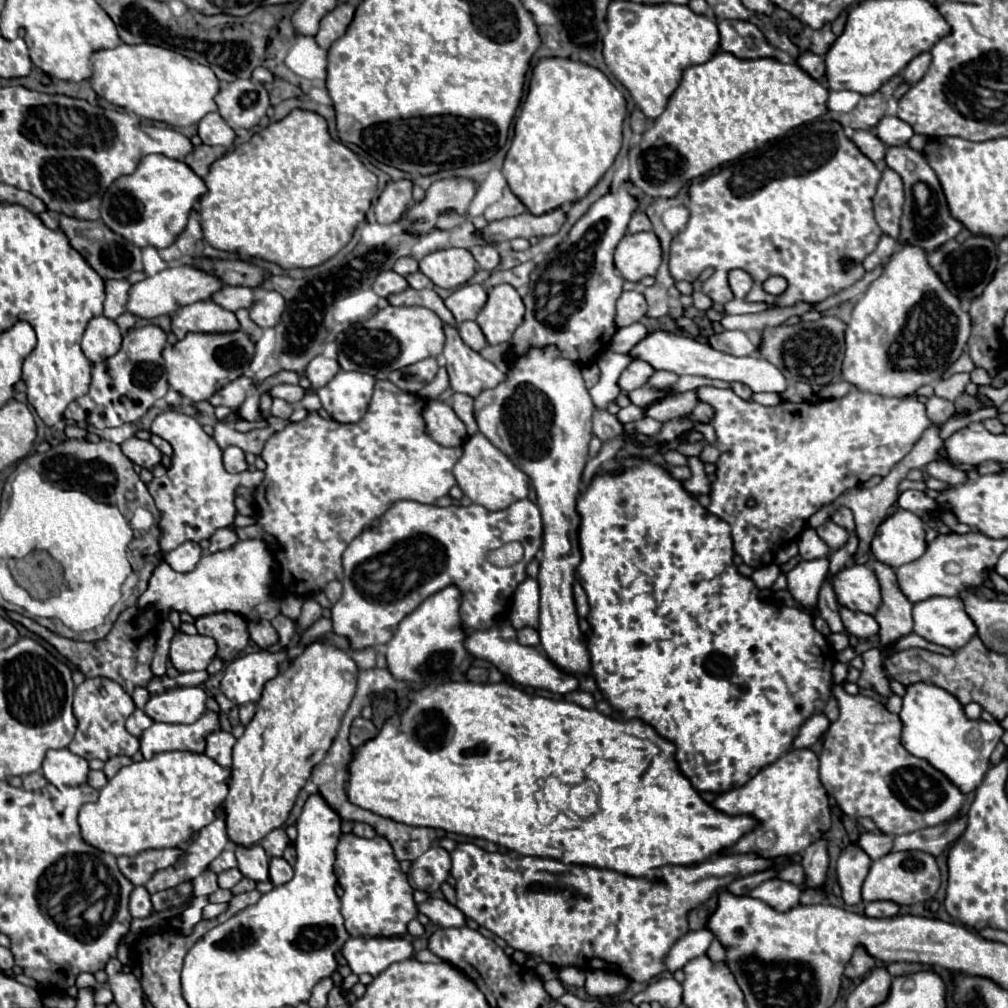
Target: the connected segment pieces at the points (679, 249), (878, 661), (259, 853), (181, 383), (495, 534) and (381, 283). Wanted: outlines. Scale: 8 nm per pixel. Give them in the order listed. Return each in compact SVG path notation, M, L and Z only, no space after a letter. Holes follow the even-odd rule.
M817 120L817 122L809 122L809 124L803 124L795 130L791 130L787 136L779 138L779 140L773 140L769 144L765 144L763 148L755 150L755 152L749 152L745 156L741 156L739 160L731 162L729 166L723 166L719 172L715 174L709 174L705 176L703 180L697 180L689 186L689 222L685 226L683 232L679 232L673 240L671 240L671 254L669 254L669 272L673 276L673 280L687 280L687 282L695 282L705 270L713 270L711 276L707 280L703 280L701 284L701 290L703 294L707 294L713 302L719 302L719 304L725 304L729 300L733 300L733 292L729 288L729 272L739 268L739 270L745 270L751 278L753 278L753 286L751 290L747 292L745 296L745 302L765 302L769 306L775 306L775 308L783 308L783 306L795 306L797 302L807 302L807 304L815 304L815 302L821 302L833 294L837 294L839 290L843 288L849 288L853 286L857 280L863 278L865 270L861 266L861 262L865 260L865 256L869 256L875 248L877 248L877 242L881 238L881 230L873 218L873 196L875 196L875 190L877 190L877 184L879 184L879 178L881 178L881 172L875 168L875 164L843 134L843 126L839 122L823 122L823 120ZM849 258L855 262L855 274L845 274L843 270L843 260ZM769 276L783 276L789 284L789 288L785 290L785 294L781 296L771 296L763 290L763 282L769 278Z
M873 648L873 650L863 652L861 656L863 656L863 670L861 670L861 676L857 680L857 686L865 688L865 690L875 690L879 696L889 698L893 692L889 686L889 676L883 668L881 650Z
M235 844L233 852L237 856L239 870L245 878L251 878L255 882L269 880L269 858L261 848L261 844L253 844L253 846Z
M243 330L227 334L191 332L175 346L167 346L163 350L165 368L169 374L169 386L191 402L209 400L219 388L223 388L225 384L247 372L249 362L253 358L253 348L255 344Z
M527 498L515 502L509 508L499 510L499 512L491 512L479 504L471 504L467 508L453 506L453 504L447 508L439 508L433 504L421 504L421 502L413 502L413 500L395 502L379 518L379 526L363 530L351 542L351 546L347 546L347 550L343 554L343 568L345 568L343 596L331 608L333 630L335 630L335 634L345 636L349 640L351 650L387 644L393 638L399 622L407 614L411 614L425 598L441 592L447 586L455 586L461 592L459 614L461 614L463 630L465 632L487 630L497 622L497 618L501 618L505 614L507 600L511 600L515 588L527 578L525 568L539 552L541 536L543 536L541 514L537 512L535 504ZM513 540L523 542L525 556L521 562L517 562L509 568L497 568L487 562L487 554L491 550L501 548L503 544L513 542Z
M387 270L383 274L379 274L373 282L373 292L377 296L389 296L389 294L397 294L397 292L403 292L407 288L407 280L403 276L399 276L397 272L393 270Z

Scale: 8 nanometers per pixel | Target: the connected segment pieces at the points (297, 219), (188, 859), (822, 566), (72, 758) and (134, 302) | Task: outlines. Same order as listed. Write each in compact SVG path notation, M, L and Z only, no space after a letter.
M293 110L283 120L273 122L265 130L253 134L249 142L237 146L235 150L227 152L223 158L215 160L211 170L209 170L209 174L207 174L207 178L205 178L205 186L207 186L207 194L199 202L199 216L201 216L203 236L213 248L225 250L225 252L237 252L239 256L261 258L261 260L267 260L267 262L273 262L273 264L281 266L283 270L291 270L291 268L313 268L313 266L319 266L325 260L333 258L351 240L357 224L365 220L365 214L367 214L367 210L371 206L371 198L373 198L375 188L377 188L377 176L363 166L363 162L355 156L355 152L351 152L345 144L335 142L331 138L331 134L327 130L327 122L325 122L323 116L319 116L315 112L307 112L307 110Z
M223 806L217 808L215 812L215 820L205 826L203 830L199 830L197 838L187 846L185 854L177 860L179 864L165 868L165 870L157 870L151 880L145 884L149 894L167 890L167 888L175 888L181 882L191 882L195 880L201 872L205 872L211 864L211 860L215 860L225 846L229 846L229 838L227 838L227 830L225 830L225 810Z
M829 558L801 560L791 572L787 572L787 588L791 596L805 608L817 608L817 594L829 572Z
M67 748L49 750L43 760L43 774L57 788L81 786L87 782L89 766L85 758L73 754Z
M175 266L175 268L165 268L157 272L155 276L147 276L145 280L137 282L129 290L129 300L127 300L127 312L135 314L137 318L157 318L161 314L173 314L183 306L195 304L199 300L209 300L215 290L221 288L221 282L203 270L197 270L193 266Z

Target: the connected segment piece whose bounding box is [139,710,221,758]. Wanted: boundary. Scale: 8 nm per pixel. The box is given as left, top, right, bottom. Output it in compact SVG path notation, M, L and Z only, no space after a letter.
M205 710L205 714L195 724L189 726L155 722L139 738L141 752L145 758L151 758L153 754L159 752L173 752L173 750L203 754L205 738L217 730L221 730L221 724L219 724L219 714L213 710Z

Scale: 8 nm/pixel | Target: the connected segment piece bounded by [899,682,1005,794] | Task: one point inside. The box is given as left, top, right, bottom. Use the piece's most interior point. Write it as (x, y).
(934, 727)

